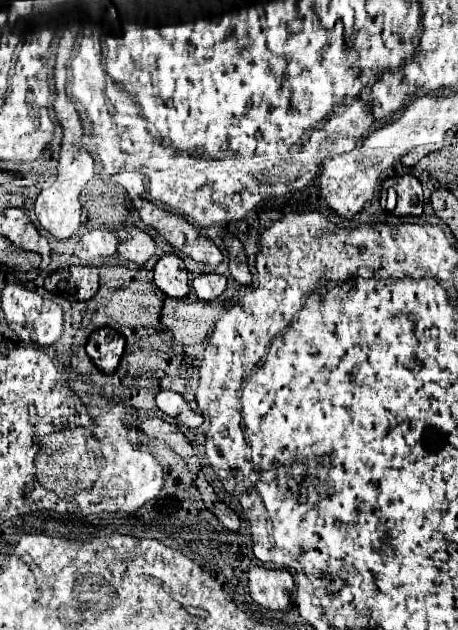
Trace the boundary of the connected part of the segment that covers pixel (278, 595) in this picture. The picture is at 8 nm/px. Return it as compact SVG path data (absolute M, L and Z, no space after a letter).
M252 566L248 570L250 598L268 610L286 610L290 604L292 588L292 574L284 568Z

